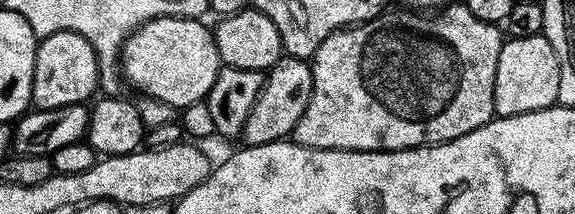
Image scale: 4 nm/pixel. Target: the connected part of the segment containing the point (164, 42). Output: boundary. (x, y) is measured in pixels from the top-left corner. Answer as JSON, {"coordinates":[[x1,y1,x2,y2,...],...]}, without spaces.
{"coordinates":[[160,16,139,25,123,45,126,78,139,91,170,104,174,110,205,100,223,65,210,25,201,23,205,22]]}

